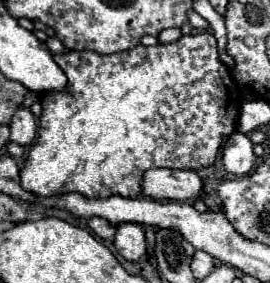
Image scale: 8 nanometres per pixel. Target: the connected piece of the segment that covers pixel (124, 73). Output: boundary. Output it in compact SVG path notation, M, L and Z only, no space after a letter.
M202 31L196 35L186 35L180 37L174 43L168 45L154 45L154 47L132 47L130 51L120 51L114 55L98 55L96 51L70 51L64 55L54 55L56 63L62 67L62 71L68 75L68 89L64 93L44 93L40 97L42 103L42 117L40 117L40 127L38 127L38 139L30 147L28 159L24 161L24 167L20 171L20 185L22 189L34 193L36 197L54 197L54 195L64 195L64 193L82 193L88 199L98 199L98 197L112 197L112 195L122 195L122 197L140 197L140 181L144 171L154 169L154 167L168 167L168 169L202 169L214 163L220 145L236 131L236 119L240 111L240 93L238 85L228 71L226 65L222 65L216 49L216 39L210 31Z

